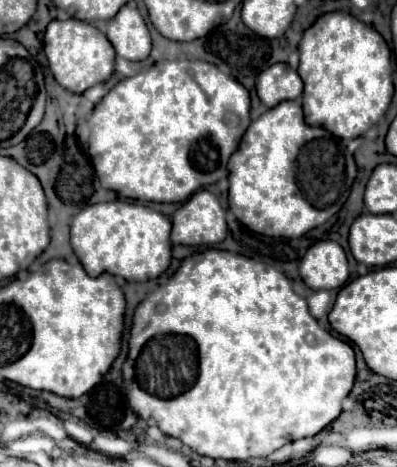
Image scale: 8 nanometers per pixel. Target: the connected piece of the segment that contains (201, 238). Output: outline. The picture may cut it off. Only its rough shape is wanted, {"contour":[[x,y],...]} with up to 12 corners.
{"contour":[[207,190],[171,216],[171,243],[211,246],[227,236],[225,210]]}

